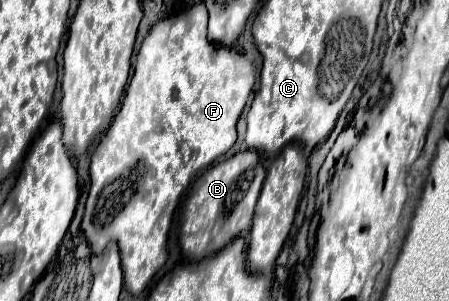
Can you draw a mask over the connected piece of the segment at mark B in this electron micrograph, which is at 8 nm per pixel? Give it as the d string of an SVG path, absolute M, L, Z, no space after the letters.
M242 151L226 161L208 167L200 177L196 177L184 201L180 227L182 251L188 259L200 261L208 255L214 255L232 239L250 231L254 205L258 201L264 175L266 171L258 161L258 153Z

